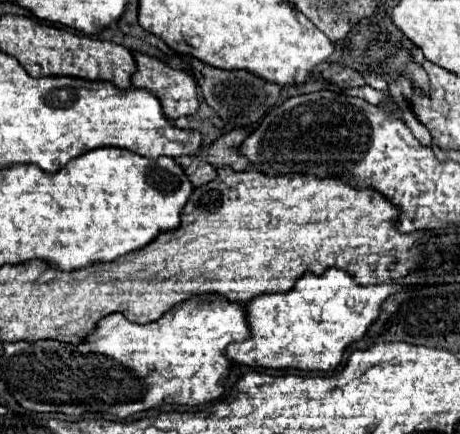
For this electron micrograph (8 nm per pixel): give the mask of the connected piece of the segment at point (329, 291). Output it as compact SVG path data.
M328 268L322 276L304 274L286 294L262 294L246 304L250 338L226 348L226 358L254 368L296 368L306 372L332 372L342 360L344 348L360 340L378 318L382 302L401 290L421 286L398 284L356 284L338 268Z

